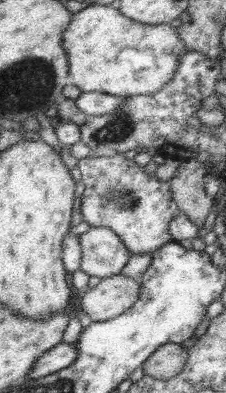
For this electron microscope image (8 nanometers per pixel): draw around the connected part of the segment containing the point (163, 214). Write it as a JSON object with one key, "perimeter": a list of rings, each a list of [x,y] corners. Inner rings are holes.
{"perimeter":[[[101,153],[95,157],[72,161],[82,173],[82,183],[85,190],[81,198],[83,220],[90,227],[105,227],[112,230],[131,254],[148,254],[171,242],[169,232],[170,221],[178,216],[180,210],[173,201],[169,182],[160,181],[155,174],[146,173],[145,168],[138,166],[134,160],[128,160],[122,153]]]}

